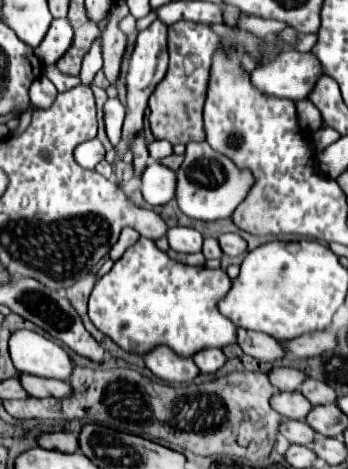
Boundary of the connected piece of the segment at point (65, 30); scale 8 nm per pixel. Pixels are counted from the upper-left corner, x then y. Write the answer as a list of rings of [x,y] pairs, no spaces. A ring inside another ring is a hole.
[[[53,19],[43,43],[35,49],[35,55],[45,63],[53,65],[69,47],[73,39],[73,29],[67,19]]]

